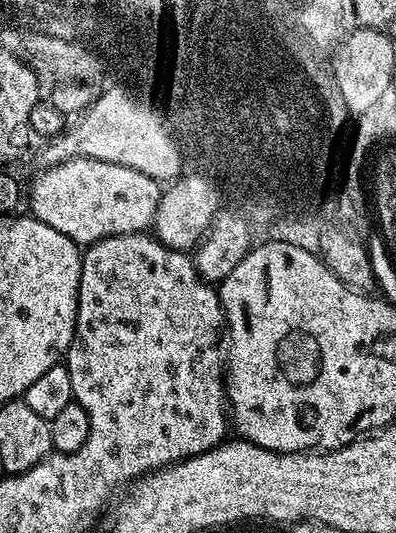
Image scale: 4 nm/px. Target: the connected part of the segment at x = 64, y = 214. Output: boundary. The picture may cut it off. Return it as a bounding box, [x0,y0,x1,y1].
[27,159,163,245]

